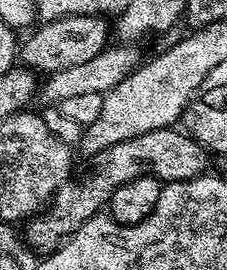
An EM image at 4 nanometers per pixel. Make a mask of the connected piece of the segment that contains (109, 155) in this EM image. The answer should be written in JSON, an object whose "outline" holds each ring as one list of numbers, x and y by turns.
{"outline":[[175,127,150,130,146,134,138,134,138,138,118,142,118,146,110,146,91,157,87,161,88,169,81,174,80,180,70,178,56,191,50,207,33,215,23,225,22,239,25,245,36,254,55,252,67,237,77,232,91,216,97,215,107,205,118,186,130,182,136,176,153,176,158,181,167,182,205,175,209,171,209,153,187,131,176,131]]}

